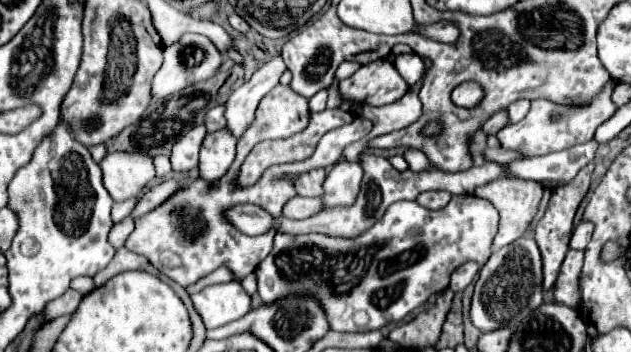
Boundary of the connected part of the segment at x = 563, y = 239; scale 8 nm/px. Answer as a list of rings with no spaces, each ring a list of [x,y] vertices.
[[[593,163],[585,165],[577,173],[577,177],[571,183],[567,183],[565,187],[553,189],[549,207],[547,207],[545,215],[537,221],[535,241],[537,241],[537,245],[541,249],[541,257],[543,257],[543,291],[549,291],[555,285],[555,279],[559,275],[559,267],[561,267],[561,263],[565,259],[565,253],[569,251],[569,239],[571,239],[571,231],[573,231],[573,217],[575,217],[575,211],[577,211],[581,199],[589,191],[589,177],[591,177],[591,173],[593,173]]]

